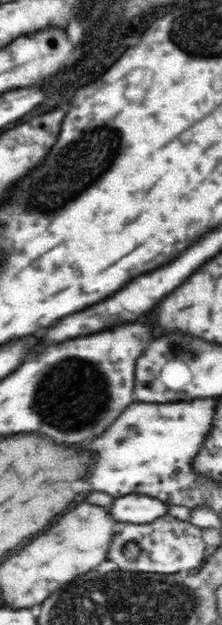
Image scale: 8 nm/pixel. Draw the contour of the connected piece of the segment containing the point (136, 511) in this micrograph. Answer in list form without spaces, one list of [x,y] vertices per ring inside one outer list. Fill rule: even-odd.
[[[129,493],[114,498],[109,512],[114,520],[145,524],[158,516],[168,514],[167,505],[154,497]]]

